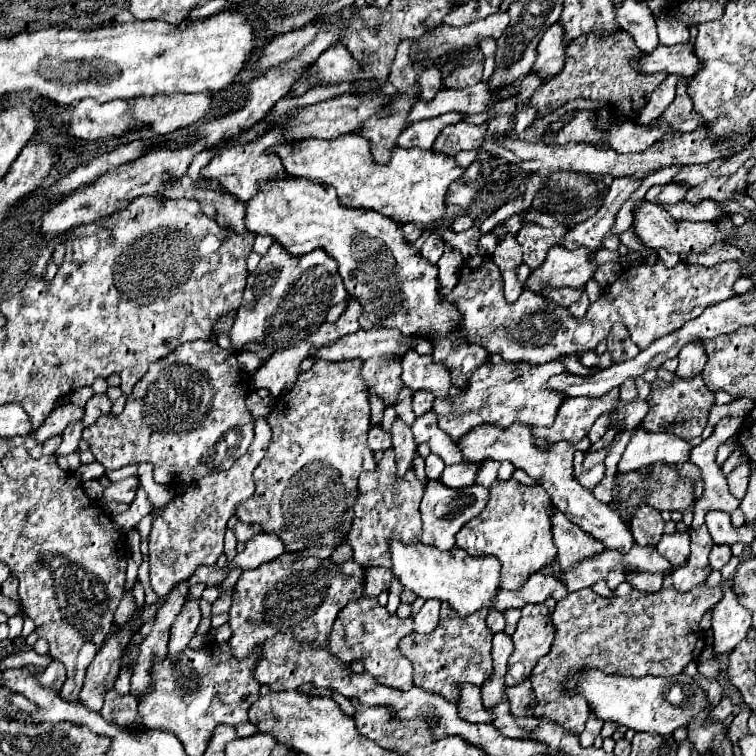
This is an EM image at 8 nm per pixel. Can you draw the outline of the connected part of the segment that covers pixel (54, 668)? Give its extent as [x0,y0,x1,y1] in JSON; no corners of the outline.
[41,660,66,691]

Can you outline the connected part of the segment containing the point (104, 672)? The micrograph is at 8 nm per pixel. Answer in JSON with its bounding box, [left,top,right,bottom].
[81,635,131,711]

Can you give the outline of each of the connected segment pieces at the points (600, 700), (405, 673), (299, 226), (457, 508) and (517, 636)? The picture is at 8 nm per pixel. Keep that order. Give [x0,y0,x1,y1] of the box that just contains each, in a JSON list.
[[567,671,709,737],[329,597,413,689],[247,175,487,387],[421,481,487,551],[505,599,555,685]]

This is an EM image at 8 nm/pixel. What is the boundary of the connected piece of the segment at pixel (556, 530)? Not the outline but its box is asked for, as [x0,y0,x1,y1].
[553,509,603,571]

